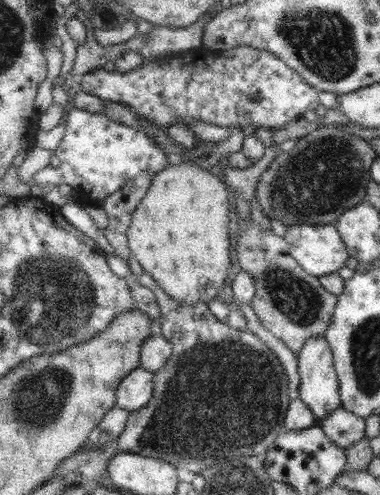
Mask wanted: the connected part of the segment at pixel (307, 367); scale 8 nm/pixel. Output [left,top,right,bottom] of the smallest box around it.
[296,336,340,423]

